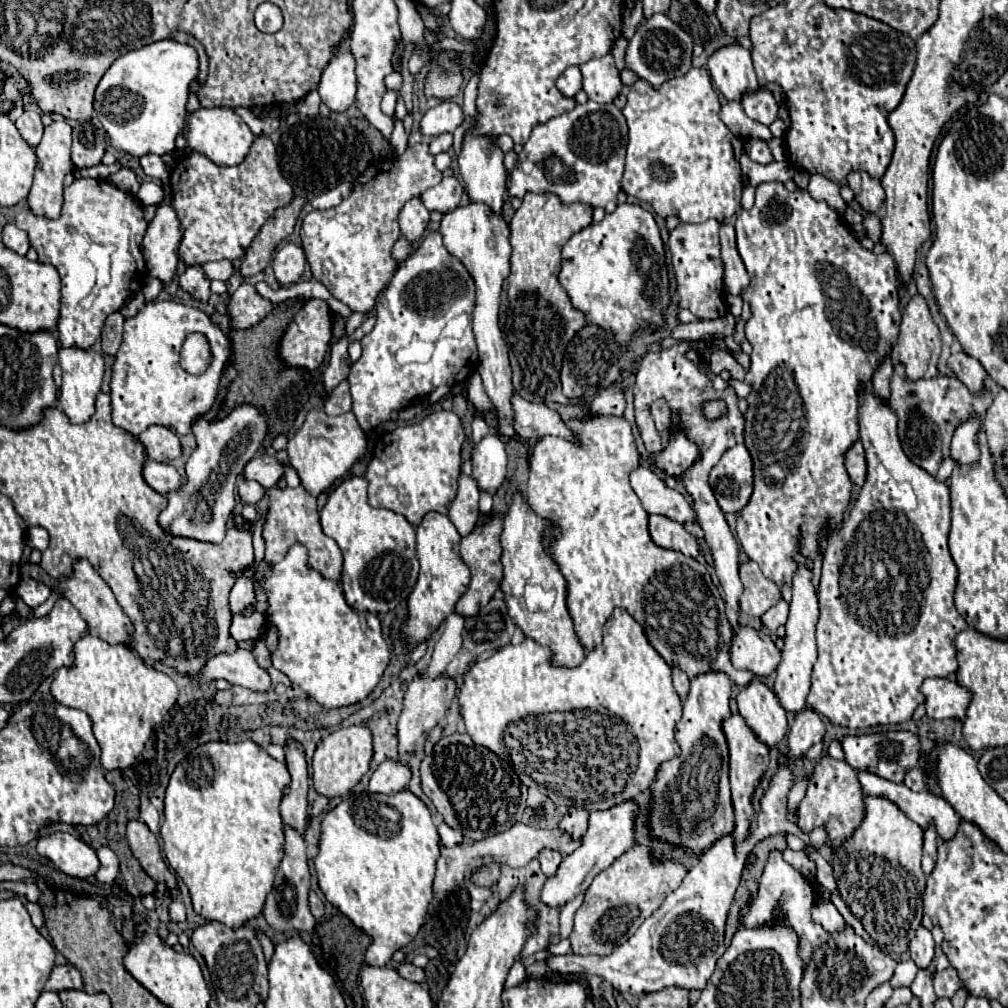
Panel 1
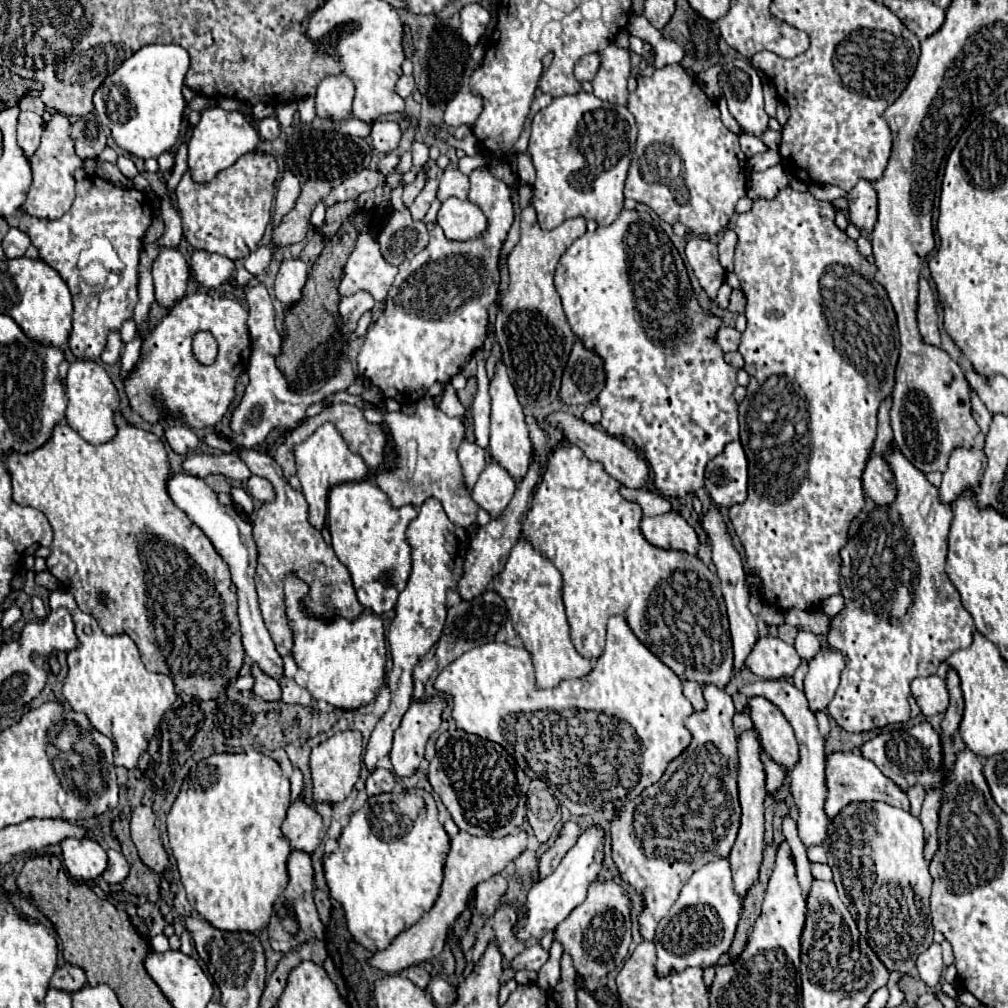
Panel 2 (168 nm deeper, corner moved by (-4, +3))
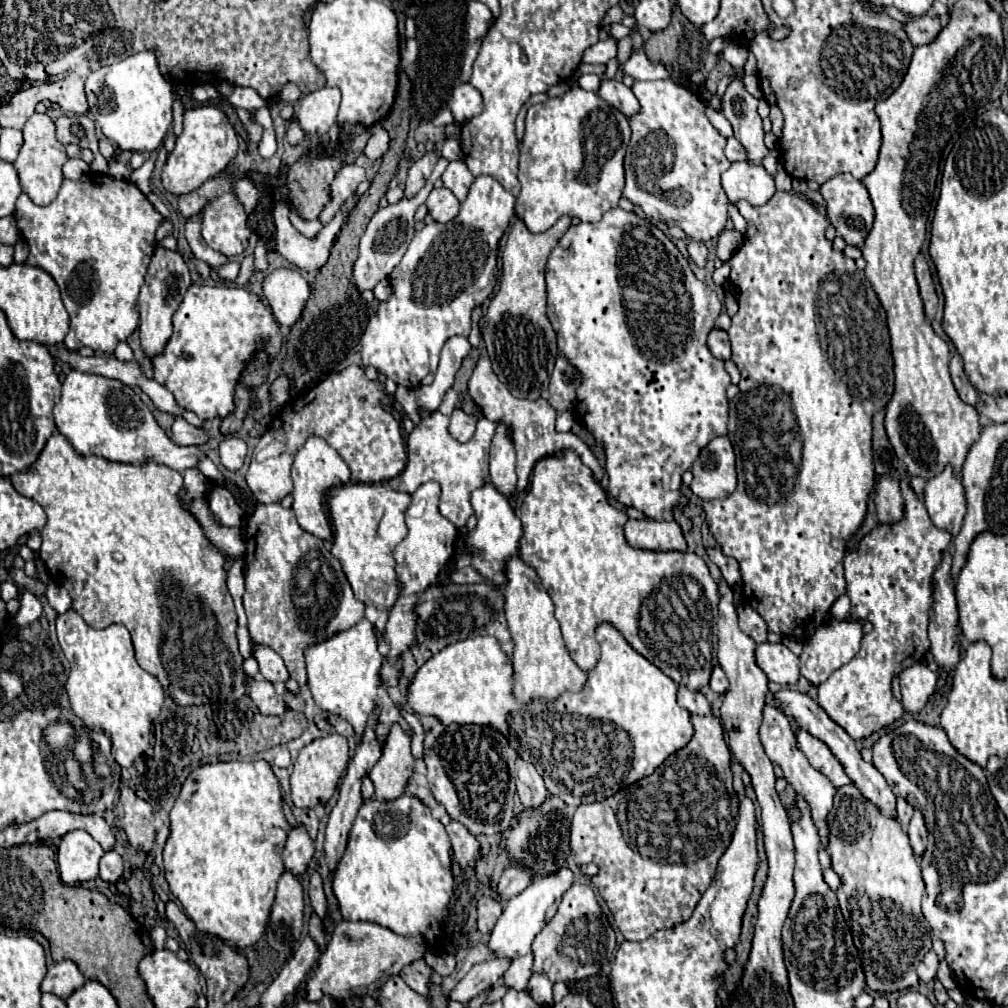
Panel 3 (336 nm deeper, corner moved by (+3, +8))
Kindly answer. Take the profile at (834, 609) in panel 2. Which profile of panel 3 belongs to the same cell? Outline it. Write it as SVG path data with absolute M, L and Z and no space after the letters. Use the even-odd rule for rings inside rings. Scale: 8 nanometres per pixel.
M840 595L834 603L832 603L832 609L830 609L830 617L836 619L836 621L842 621L848 617L848 611L850 611L850 599L846 595Z

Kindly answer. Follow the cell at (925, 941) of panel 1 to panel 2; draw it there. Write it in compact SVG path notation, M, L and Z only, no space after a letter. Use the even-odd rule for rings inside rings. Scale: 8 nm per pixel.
M931 944L929 950L925 950L923 954L919 954L917 958L917 970L921 980L929 986L929 988L937 988L939 980L941 980L941 972L943 972L943 958L941 958L941 946L939 944Z

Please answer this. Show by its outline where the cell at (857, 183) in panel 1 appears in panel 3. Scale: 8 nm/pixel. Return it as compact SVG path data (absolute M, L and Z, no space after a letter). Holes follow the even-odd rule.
M842 173L842 175L836 175L830 181L826 181L820 187L820 193L826 199L828 219L836 227L836 233L840 237L844 237L846 243L860 247L864 243L868 231L872 229L872 221L874 221L874 209L872 209L872 203L870 203L870 197L868 197L864 183L854 179L850 173Z

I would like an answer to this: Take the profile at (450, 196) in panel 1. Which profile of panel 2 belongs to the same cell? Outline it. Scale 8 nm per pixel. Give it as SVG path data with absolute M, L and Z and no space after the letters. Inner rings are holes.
M445 170L443 176L441 176L437 198L441 202L447 200L449 196L465 200L467 194L469 194L469 178L465 174L461 174L459 170Z

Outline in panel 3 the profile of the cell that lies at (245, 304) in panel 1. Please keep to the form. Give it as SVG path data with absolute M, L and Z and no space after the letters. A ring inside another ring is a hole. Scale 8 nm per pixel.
M232 261L232 263L226 263L226 265L222 265L218 273L220 273L220 277L222 277L224 281L234 281L234 279L238 277L238 271L240 271L240 263Z

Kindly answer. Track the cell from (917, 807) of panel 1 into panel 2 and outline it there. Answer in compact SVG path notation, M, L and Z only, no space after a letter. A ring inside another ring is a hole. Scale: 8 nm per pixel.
M833 752L833 754L825 756L825 782L827 782L827 790L829 790L825 812L829 818L839 814L839 810L843 810L853 800L879 800L879 802L887 802L891 806L909 810L907 794L903 790L899 790L899 786L895 786L895 782L891 782L887 776L883 776L881 770L871 760L857 756L853 752Z

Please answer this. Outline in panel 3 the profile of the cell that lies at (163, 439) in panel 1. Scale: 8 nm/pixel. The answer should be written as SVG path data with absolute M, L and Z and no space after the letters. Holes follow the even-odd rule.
M178 417L172 425L172 433L170 433L170 439L176 443L176 445L202 445L206 443L208 435L204 429L198 429L194 425L188 425L182 417Z

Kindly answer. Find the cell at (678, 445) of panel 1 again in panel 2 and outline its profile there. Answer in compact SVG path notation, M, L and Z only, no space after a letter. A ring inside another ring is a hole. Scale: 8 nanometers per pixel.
M623 210L611 226L585 232L561 256L555 288L575 338L603 360L605 388L599 392L597 404L603 412L601 426L605 432L629 436L635 442L651 468L651 488L661 496L683 498L703 488L707 462L721 454L727 442L739 440L737 402L733 398L737 378L735 366L723 360L723 350L715 342L723 320L699 306L685 264L659 222L647 212Z

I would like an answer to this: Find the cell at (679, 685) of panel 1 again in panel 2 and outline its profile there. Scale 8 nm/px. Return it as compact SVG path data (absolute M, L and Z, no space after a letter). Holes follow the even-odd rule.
M683 682L683 690L685 690L687 700L693 704L693 708L695 708L697 712L699 712L699 710L705 710L703 688L701 688L697 682Z

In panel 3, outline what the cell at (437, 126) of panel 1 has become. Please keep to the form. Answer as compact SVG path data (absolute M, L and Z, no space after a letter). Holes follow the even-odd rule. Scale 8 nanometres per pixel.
M458 83L452 91L448 107L456 123L466 123L468 119L482 113L482 95L470 83Z

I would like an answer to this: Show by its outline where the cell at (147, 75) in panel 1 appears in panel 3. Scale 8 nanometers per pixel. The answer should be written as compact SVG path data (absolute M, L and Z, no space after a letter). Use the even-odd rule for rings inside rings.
M142 51L132 57L126 57L120 63L102 67L94 71L88 81L86 81L86 97L88 97L88 113L94 119L94 123L100 125L102 133L120 149L128 151L154 151L156 147L162 145L164 135L172 127L172 103L174 103L174 93L170 81L160 73L156 53L154 51Z

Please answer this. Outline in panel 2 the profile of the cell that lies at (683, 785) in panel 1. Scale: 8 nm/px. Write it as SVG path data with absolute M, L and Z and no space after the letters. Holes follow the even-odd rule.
M707 684L703 688L703 696L707 700L707 708L703 712L693 712L685 726L693 734L693 742L685 750L685 754L677 756L665 770L663 778L645 788L635 800L629 800L621 806L621 810L611 818L609 822L609 834L611 834L611 856L615 862L615 868L619 870L619 876L629 882L635 892L643 896L643 910L637 916L639 922L639 934L643 940L653 942L655 928L659 920L669 912L673 902L677 900L683 884L691 878L695 870L701 866L727 858L739 830L741 820L741 806L737 798L737 736L733 728L733 700L725 694L725 690Z

